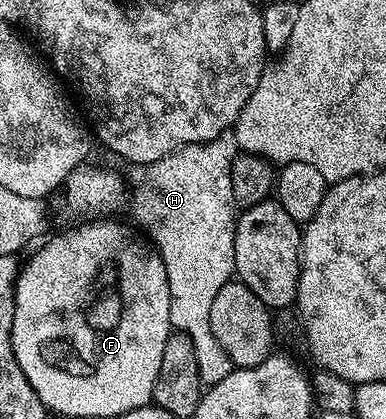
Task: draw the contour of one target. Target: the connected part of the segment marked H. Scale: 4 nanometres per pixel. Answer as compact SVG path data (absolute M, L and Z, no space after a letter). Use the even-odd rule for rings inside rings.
M226 133L206 143L180 147L178 151L172 151L159 161L144 164L140 169L134 170L137 172L133 175L132 222L148 236L152 246L161 255L171 289L170 328L191 337L191 343L195 345L195 361L199 364L199 377L206 388L223 381L223 377L227 377L235 369L223 345L219 345L219 341L215 341L215 333L211 333L211 305L215 302L219 289L223 289L223 285L231 282L235 275L233 266L239 208L233 202L231 193L231 161L235 161L238 153L237 140L232 134Z

